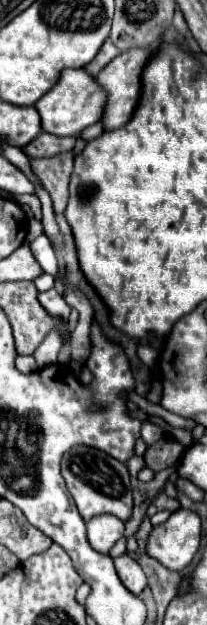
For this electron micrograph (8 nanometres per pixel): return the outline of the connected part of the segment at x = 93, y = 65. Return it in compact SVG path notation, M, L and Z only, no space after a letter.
M106 40L104 46L100 48L100 52L96 54L96 58L86 66L86 70L88 70L92 76L96 76L96 74L98 74L108 62L112 62L118 54L120 54L120 50L118 50L110 40Z

